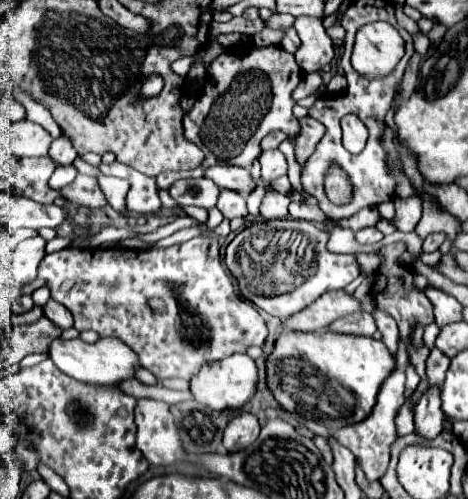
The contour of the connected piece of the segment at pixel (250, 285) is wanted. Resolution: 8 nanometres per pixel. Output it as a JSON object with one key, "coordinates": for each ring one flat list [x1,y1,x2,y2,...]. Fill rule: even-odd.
{"coordinates":[[285,218,275,222,259,222,235,236,235,240,227,246,225,264,229,266,231,274,237,278,239,288,247,300,251,300,255,306,269,312,271,316,287,318,307,308,323,292,341,290,359,276,359,266,355,256,329,252,327,240,329,240,329,234,325,228,317,228,315,224,305,220],[269,246,289,248,289,268,285,266,283,272,277,270,279,252,277,250,271,252]]}

